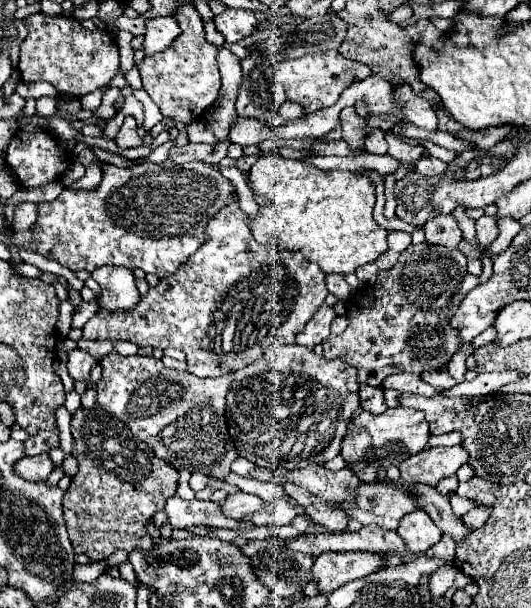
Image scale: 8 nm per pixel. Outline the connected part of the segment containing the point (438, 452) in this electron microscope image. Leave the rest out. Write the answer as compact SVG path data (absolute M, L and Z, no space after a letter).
M460 446L452 448L426 448L406 458L398 468L402 480L408 484L436 486L442 478L454 476L456 470L468 462L468 452Z

